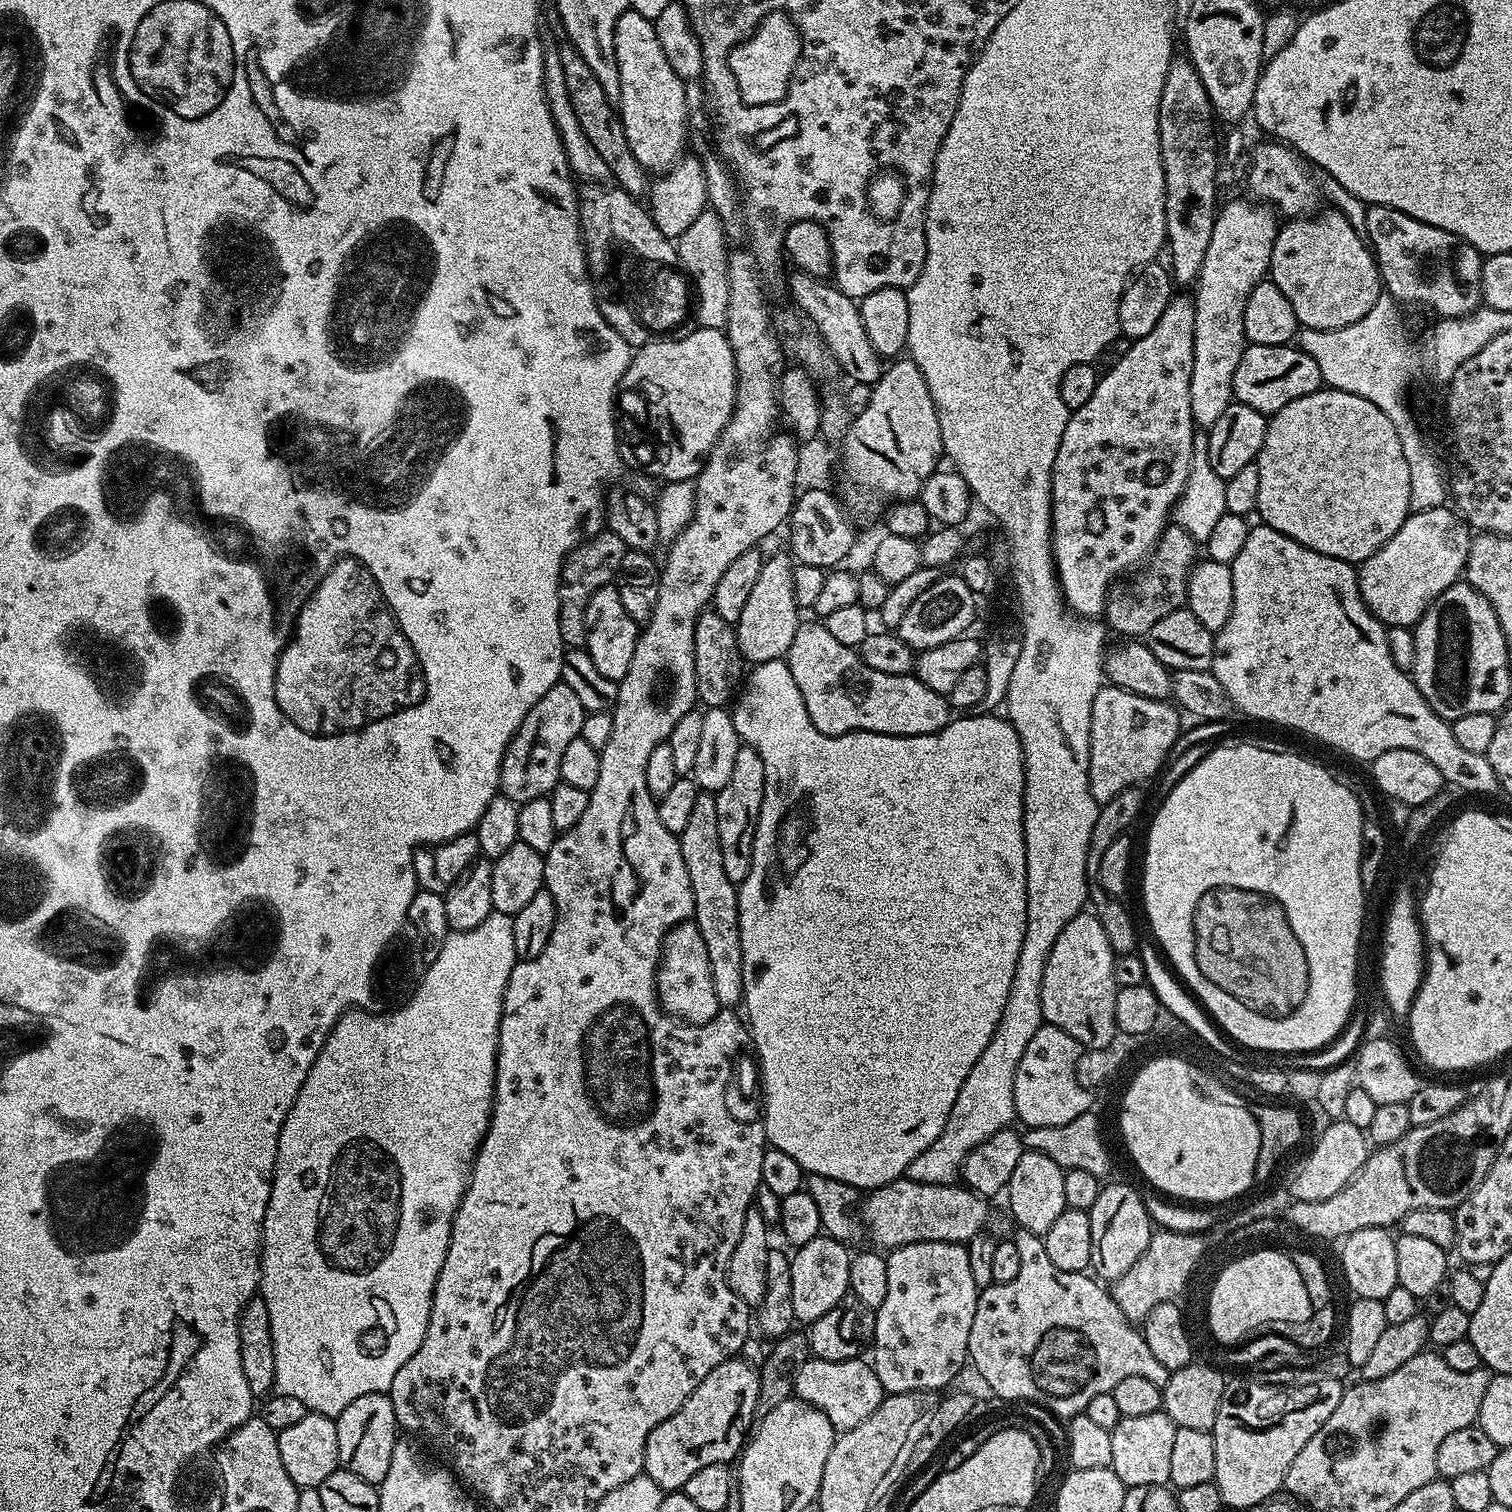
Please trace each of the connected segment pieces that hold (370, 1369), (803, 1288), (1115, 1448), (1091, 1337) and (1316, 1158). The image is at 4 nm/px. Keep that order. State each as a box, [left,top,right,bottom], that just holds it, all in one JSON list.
[[258,910,517,1418],[790,1234,852,1325],[1110,1410,1178,1489],[968,1227,1168,1418],[1290,1118,1370,1202]]

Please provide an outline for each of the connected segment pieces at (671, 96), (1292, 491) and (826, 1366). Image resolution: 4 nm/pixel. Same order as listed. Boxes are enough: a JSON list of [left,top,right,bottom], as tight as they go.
[[614,10,690,173],[1256,386,1410,565],[795,1358,885,1432]]

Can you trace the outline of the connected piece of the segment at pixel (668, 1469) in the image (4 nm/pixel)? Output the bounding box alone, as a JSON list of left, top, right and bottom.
[643,1358,760,1493]

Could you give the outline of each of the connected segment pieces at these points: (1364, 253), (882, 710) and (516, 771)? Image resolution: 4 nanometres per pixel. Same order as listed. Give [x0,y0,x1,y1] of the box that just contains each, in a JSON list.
[[1268,211,1382,330],[786,623,950,736],[500,682,585,806]]

